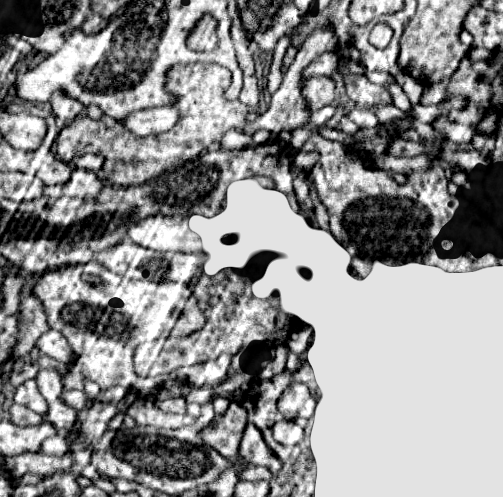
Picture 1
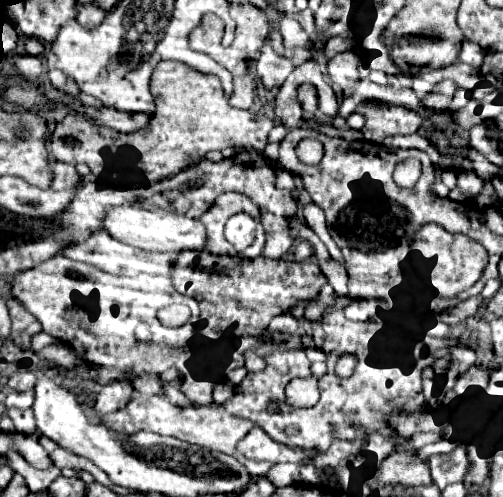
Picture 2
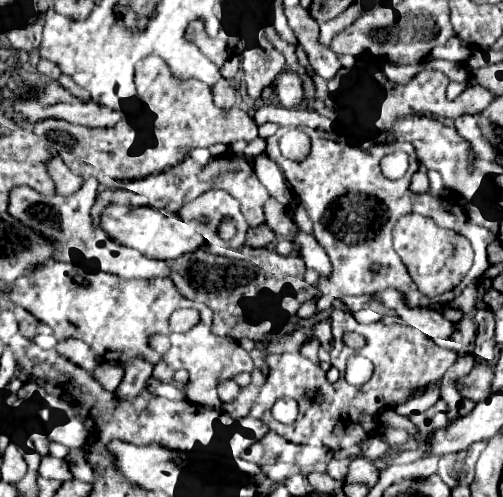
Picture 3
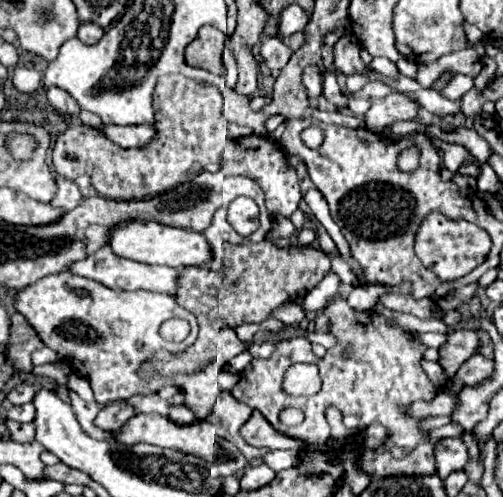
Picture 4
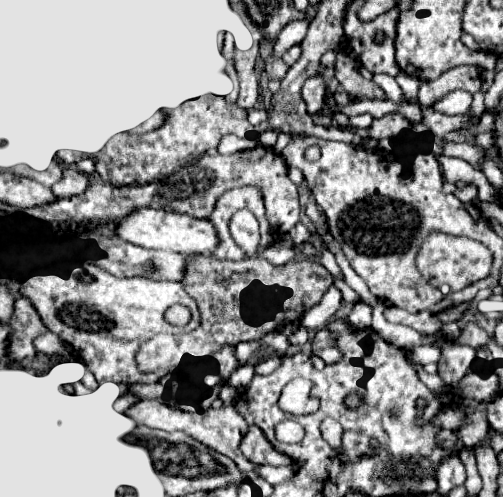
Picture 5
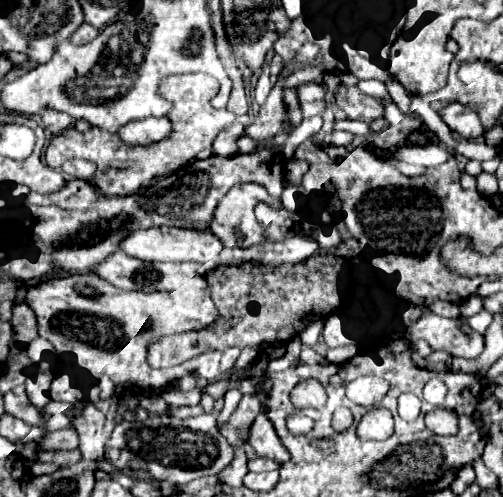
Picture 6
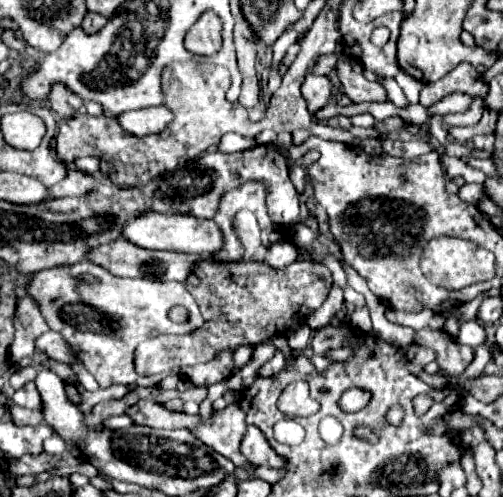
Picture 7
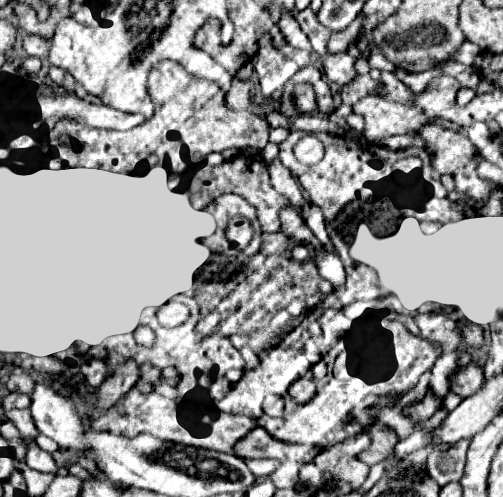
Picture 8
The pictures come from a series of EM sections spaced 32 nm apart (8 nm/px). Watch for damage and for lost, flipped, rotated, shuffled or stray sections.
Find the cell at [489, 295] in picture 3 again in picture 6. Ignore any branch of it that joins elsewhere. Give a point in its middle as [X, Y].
[495, 304]

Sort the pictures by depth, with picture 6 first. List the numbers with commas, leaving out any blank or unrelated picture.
6, 1, 7, 5, 4, 2, 8, 3

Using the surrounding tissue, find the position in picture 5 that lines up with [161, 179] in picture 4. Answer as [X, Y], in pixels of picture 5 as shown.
[162, 164]

